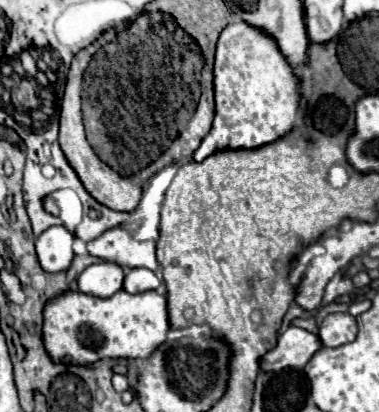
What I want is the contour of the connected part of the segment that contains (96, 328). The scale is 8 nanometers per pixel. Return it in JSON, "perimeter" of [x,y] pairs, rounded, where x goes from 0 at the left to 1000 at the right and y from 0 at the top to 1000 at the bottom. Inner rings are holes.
{"perimeter":[[[179,701],[121,731],[111,769],[111,833],[148,886],[232,891],[264,871],[385,871],[438,828],[449,803],[438,716],[417,706],[343,716],[322,701],[269,726]]]}

